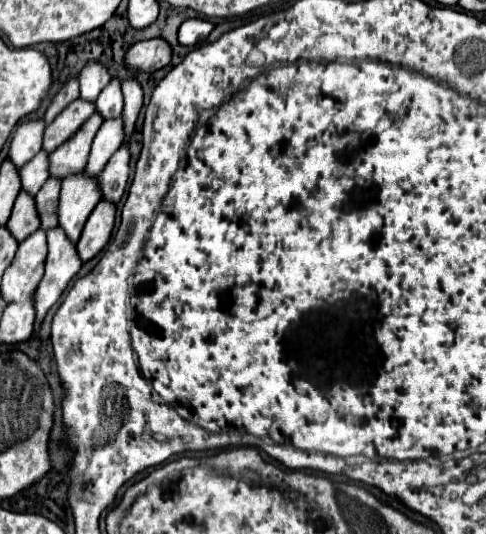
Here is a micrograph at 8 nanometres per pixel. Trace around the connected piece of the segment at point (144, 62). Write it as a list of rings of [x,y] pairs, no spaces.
[[[156,37],[148,41],[138,41],[134,43],[128,53],[126,53],[126,65],[138,71],[158,71],[166,67],[172,59],[172,47],[168,41]]]

